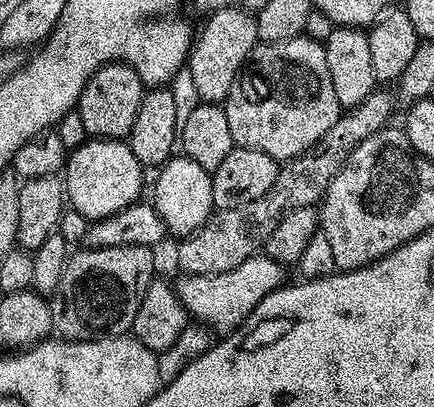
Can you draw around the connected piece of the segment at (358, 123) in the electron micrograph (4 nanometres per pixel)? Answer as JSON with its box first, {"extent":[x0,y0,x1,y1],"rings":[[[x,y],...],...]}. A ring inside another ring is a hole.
{"extent":[177,90,395,276],"rings":[[[375,90],[357,108],[342,111],[341,116],[302,156],[282,163],[277,170],[275,186],[263,194],[255,202],[247,202],[247,206],[238,208],[222,208],[214,211],[209,221],[199,231],[191,233],[180,241],[177,248],[177,264],[186,276],[214,276],[227,270],[235,270],[239,262],[247,262],[247,258],[258,255],[264,249],[265,242],[271,238],[271,230],[279,226],[279,222],[291,210],[296,208],[312,208],[325,195],[327,186],[331,186],[331,178],[339,174],[343,162],[351,158],[355,146],[371,138],[380,128],[390,123],[389,115],[393,112],[395,96],[392,91]]]}

